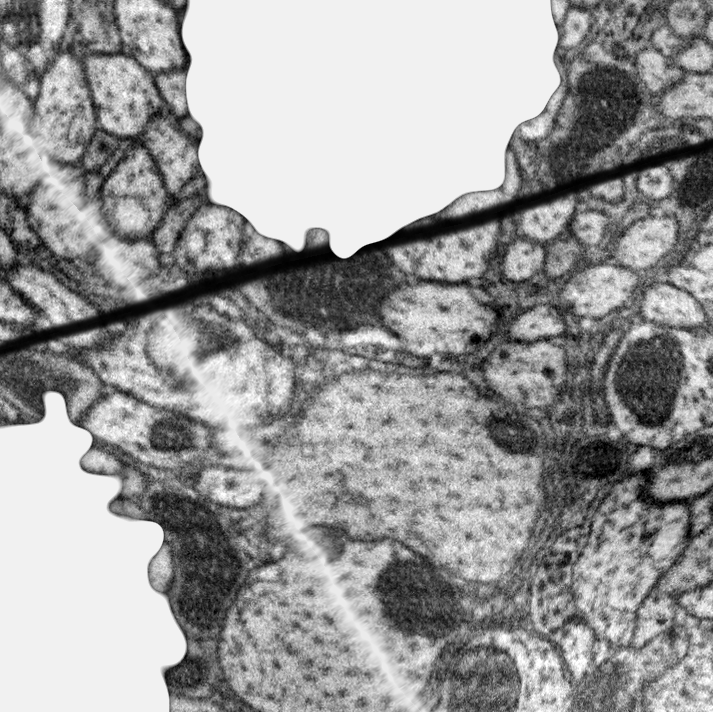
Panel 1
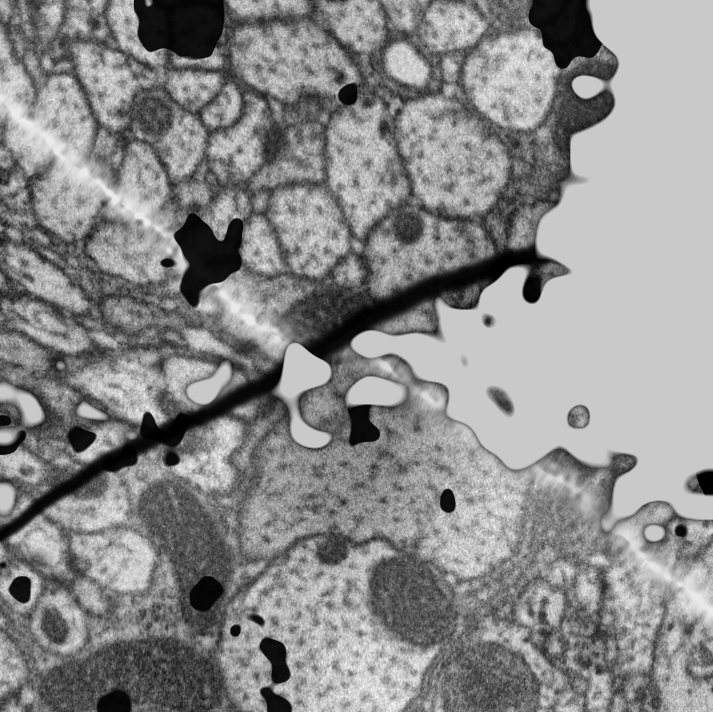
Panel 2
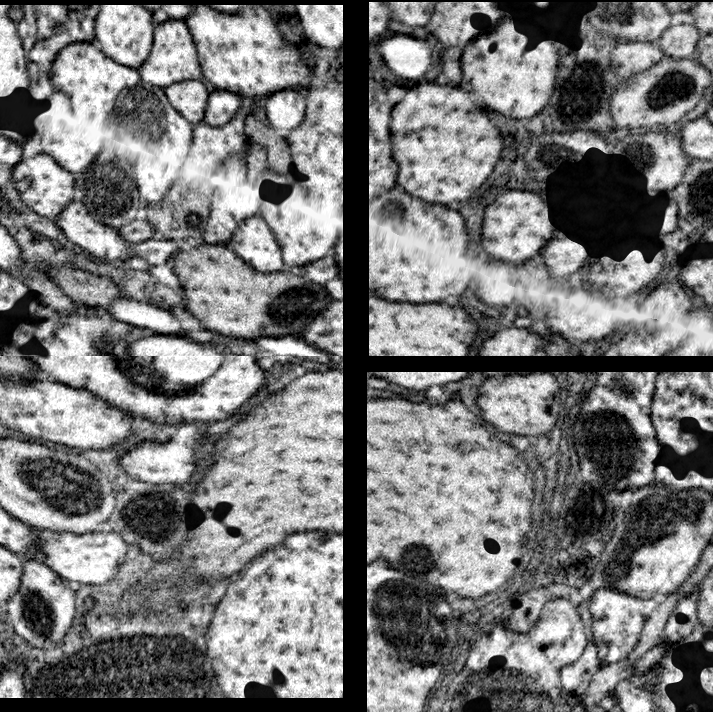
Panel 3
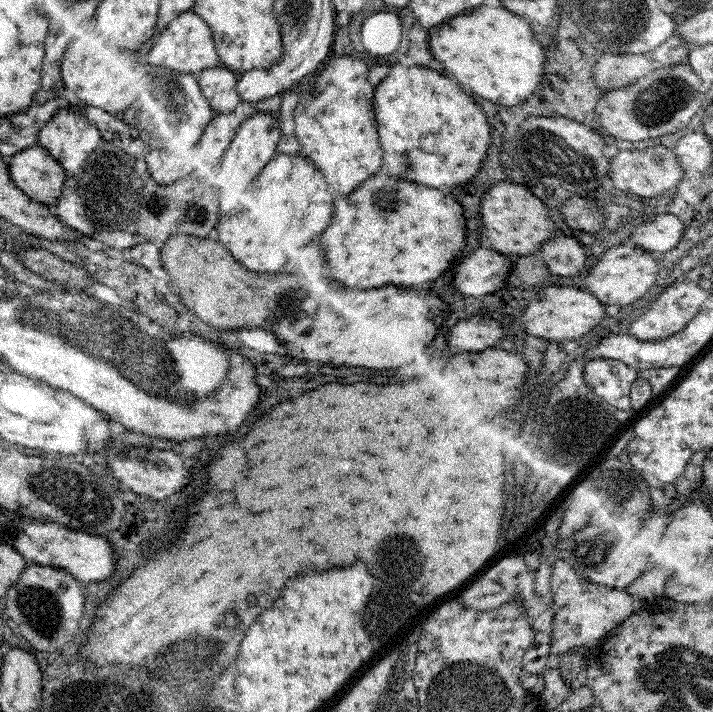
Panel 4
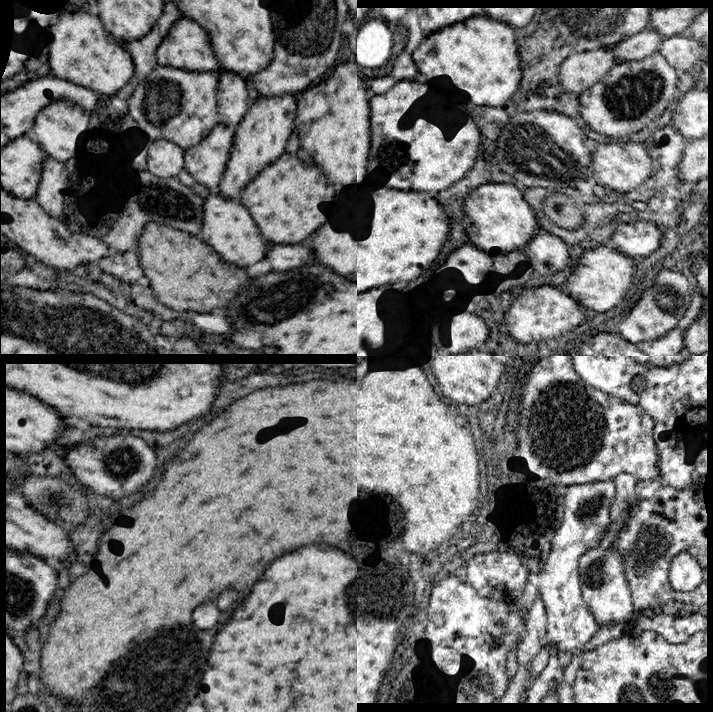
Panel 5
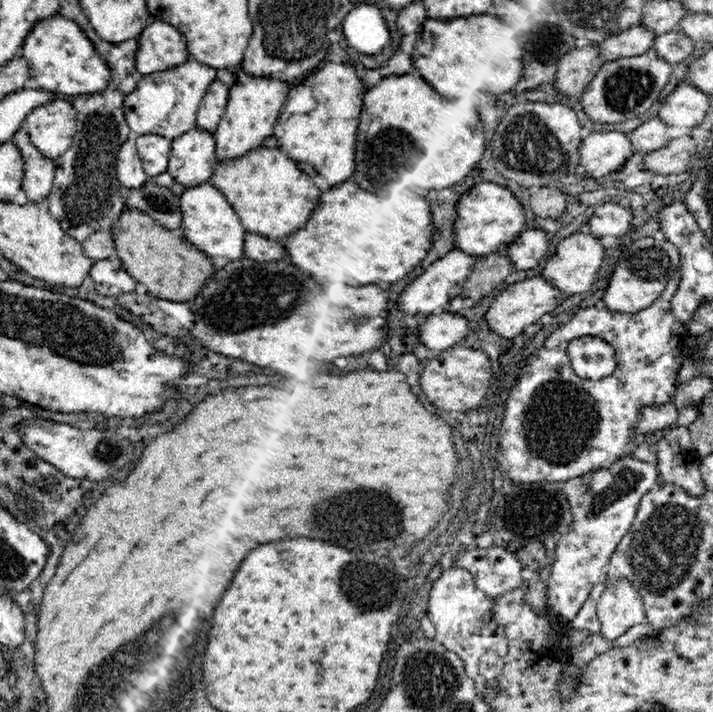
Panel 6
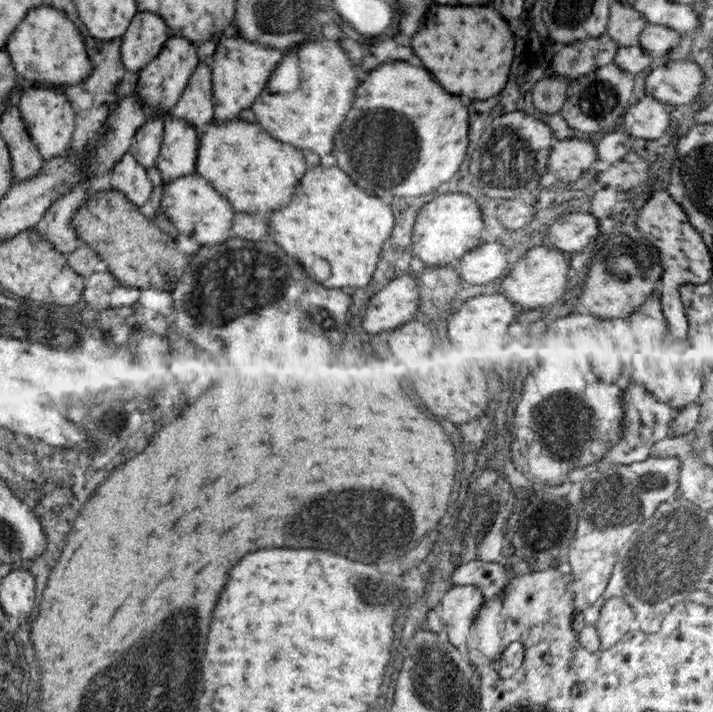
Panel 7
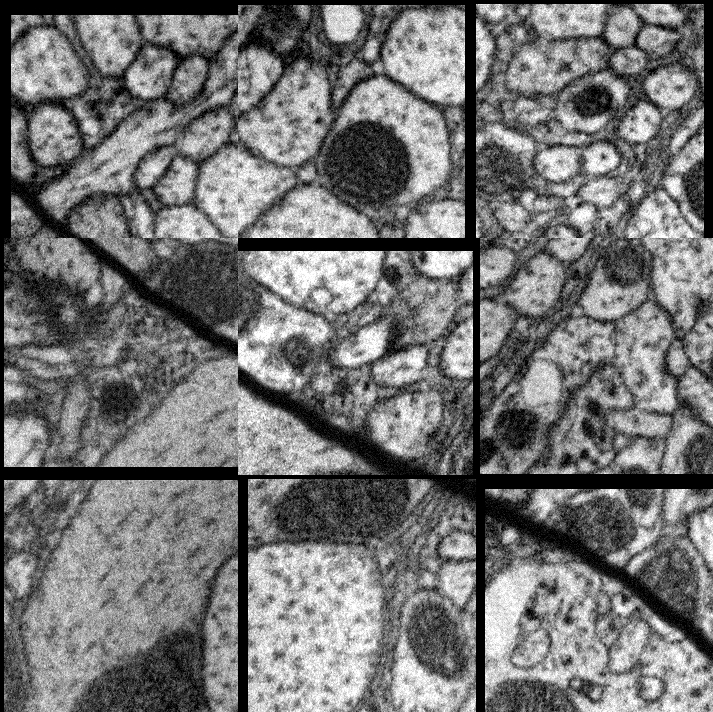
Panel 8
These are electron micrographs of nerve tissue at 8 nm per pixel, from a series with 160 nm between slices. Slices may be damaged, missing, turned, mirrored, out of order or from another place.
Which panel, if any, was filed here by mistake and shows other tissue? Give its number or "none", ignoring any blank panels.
none

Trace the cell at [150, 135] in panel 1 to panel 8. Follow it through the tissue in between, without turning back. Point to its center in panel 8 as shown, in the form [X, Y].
[187, 84]

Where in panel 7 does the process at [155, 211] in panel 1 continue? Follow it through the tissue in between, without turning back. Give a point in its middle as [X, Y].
[145, 147]

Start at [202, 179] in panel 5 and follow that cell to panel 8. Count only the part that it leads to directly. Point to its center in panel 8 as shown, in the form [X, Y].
[178, 188]

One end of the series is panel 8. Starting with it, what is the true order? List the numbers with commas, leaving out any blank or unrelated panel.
8, 7, 6, 5, 4, 3, 2, 1

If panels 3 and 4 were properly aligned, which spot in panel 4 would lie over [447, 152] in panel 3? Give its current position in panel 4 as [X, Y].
[442, 139]

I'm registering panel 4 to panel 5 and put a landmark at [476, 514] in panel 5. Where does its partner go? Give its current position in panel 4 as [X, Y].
[488, 541]

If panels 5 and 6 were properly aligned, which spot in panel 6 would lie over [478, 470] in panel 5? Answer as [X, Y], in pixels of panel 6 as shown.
[481, 471]

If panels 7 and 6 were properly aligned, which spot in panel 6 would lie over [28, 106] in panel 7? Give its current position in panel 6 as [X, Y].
[31, 106]

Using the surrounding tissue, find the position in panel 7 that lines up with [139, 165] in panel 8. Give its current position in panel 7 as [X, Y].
[129, 139]

